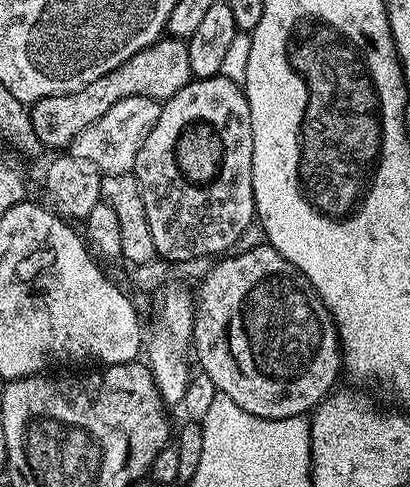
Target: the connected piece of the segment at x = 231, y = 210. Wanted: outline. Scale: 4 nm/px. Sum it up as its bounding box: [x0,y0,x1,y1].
[133,74,257,262]

